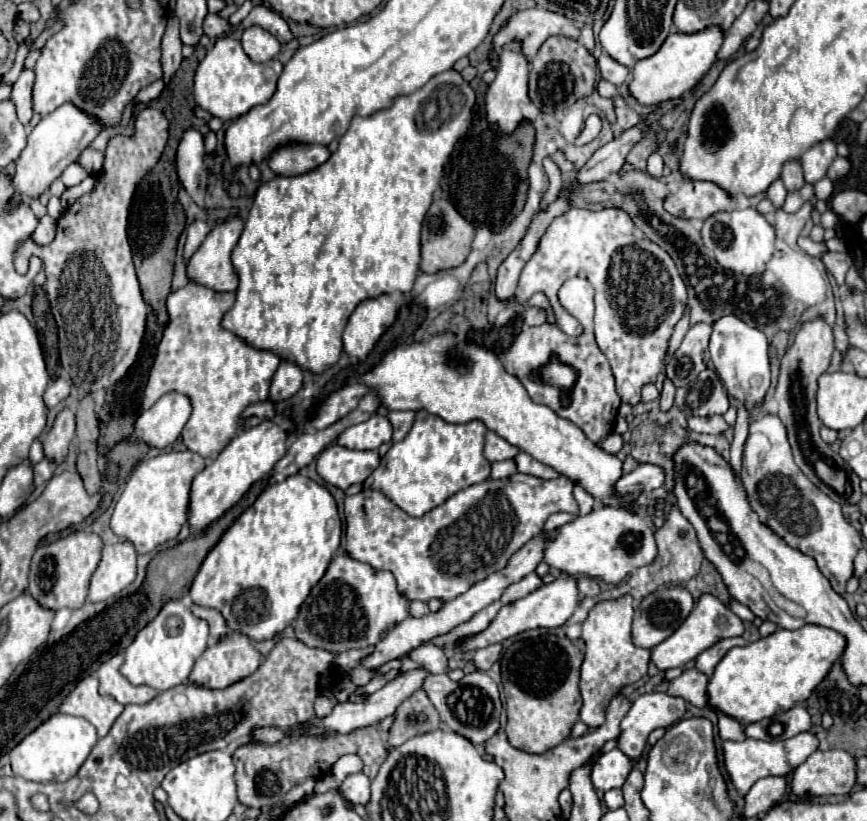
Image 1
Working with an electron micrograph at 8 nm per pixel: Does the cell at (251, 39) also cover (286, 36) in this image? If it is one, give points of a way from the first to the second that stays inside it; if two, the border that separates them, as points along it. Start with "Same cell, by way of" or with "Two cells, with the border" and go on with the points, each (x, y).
Two cells, with the border (243, 31), (247, 27), (260, 25), (262, 28), (268, 30), (270, 34), (273, 34), (280, 41), (281, 47), (283, 48)

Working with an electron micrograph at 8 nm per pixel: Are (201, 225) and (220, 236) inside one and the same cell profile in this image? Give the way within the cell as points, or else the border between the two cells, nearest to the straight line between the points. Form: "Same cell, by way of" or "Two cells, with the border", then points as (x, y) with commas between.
Two cells, with the border (187, 262), (190, 261), (190, 258), (204, 243), (206, 236), (213, 230), (213, 224)

